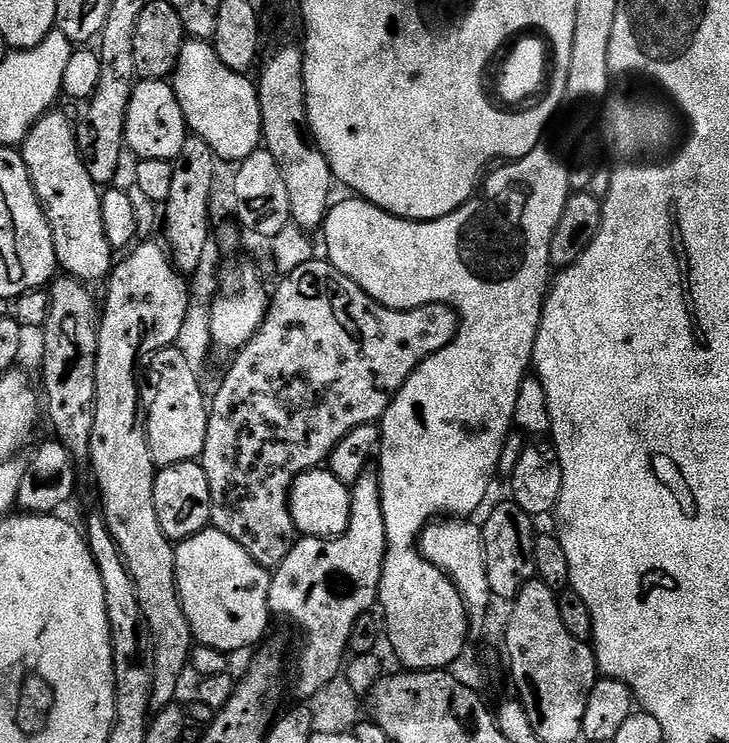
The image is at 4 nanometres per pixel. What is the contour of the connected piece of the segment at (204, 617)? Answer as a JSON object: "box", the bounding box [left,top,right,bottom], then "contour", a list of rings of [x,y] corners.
{"box":[175,526,272,654],"contour":[[[211,526],[189,540],[179,541],[175,549],[176,589],[193,637],[200,644],[225,654],[233,654],[251,644],[259,645],[265,639],[264,631],[270,621],[268,591],[272,578],[269,569],[254,562],[234,538],[226,538],[226,534]]]}

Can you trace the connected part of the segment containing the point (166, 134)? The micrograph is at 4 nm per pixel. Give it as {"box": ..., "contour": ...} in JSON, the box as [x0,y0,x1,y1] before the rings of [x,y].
{"box":[124,80,190,161],"contour":[[[140,80],[132,89],[128,103],[128,113],[124,123],[124,144],[133,152],[133,157],[149,160],[173,161],[182,150],[182,142],[190,135],[188,124],[184,121],[182,106],[178,104],[176,92],[168,80]]]}

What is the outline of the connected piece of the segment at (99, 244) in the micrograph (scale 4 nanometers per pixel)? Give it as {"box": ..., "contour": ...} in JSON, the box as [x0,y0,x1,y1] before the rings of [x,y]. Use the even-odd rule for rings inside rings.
{"box":[22,110,114,282],"contour":[[[59,110],[48,112],[28,131],[28,137],[22,145],[22,155],[36,197],[42,201],[48,217],[57,265],[69,277],[81,282],[107,281],[114,267],[114,249],[103,229],[100,205],[102,192],[82,162],[73,121],[68,121]]]}

